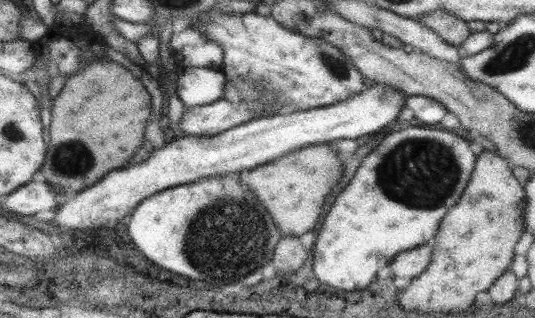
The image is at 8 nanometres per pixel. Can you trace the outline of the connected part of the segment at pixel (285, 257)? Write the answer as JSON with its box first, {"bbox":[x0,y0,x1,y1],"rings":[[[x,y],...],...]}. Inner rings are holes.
{"bbox":[272,236,306,274],"rings":[[[285,236],[278,239],[278,243],[273,248],[272,264],[278,274],[290,274],[296,272],[302,262],[306,260],[306,249],[300,244],[298,237]]]}

